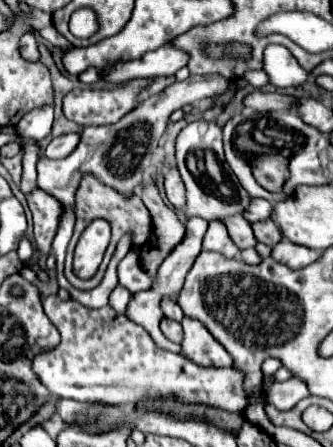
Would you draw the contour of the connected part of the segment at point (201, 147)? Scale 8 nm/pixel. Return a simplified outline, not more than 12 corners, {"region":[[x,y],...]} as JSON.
{"region":[[214,121],[176,139],[186,219],[238,215],[250,203]]}

